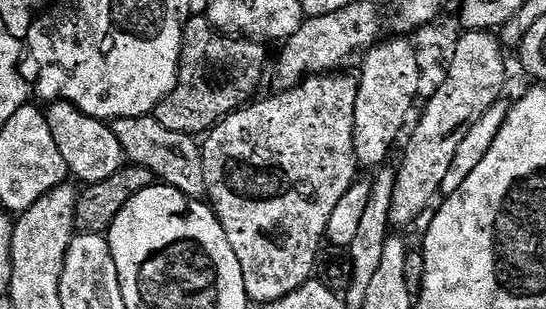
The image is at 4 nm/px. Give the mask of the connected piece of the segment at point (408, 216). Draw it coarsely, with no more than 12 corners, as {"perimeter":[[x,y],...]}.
{"perimeter":[[466,30],[401,154],[390,227],[441,194],[463,136],[502,101],[504,52]]}

